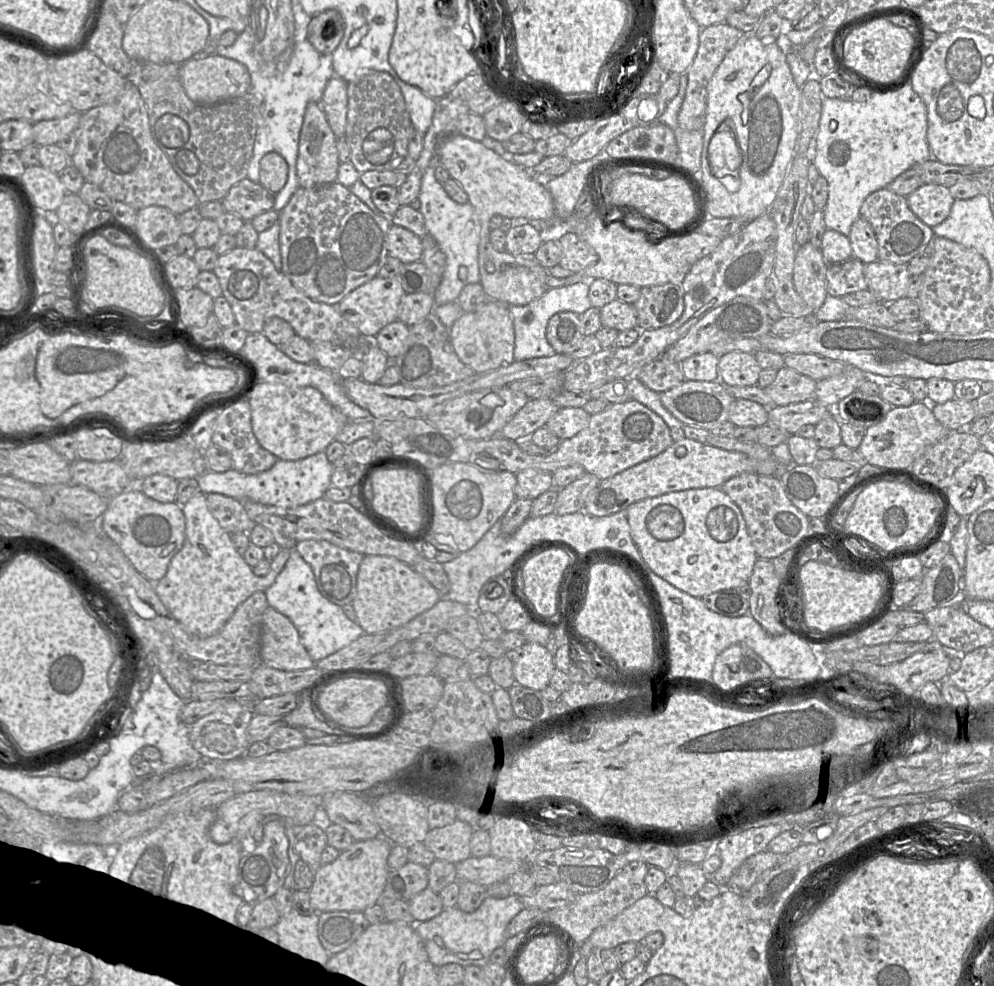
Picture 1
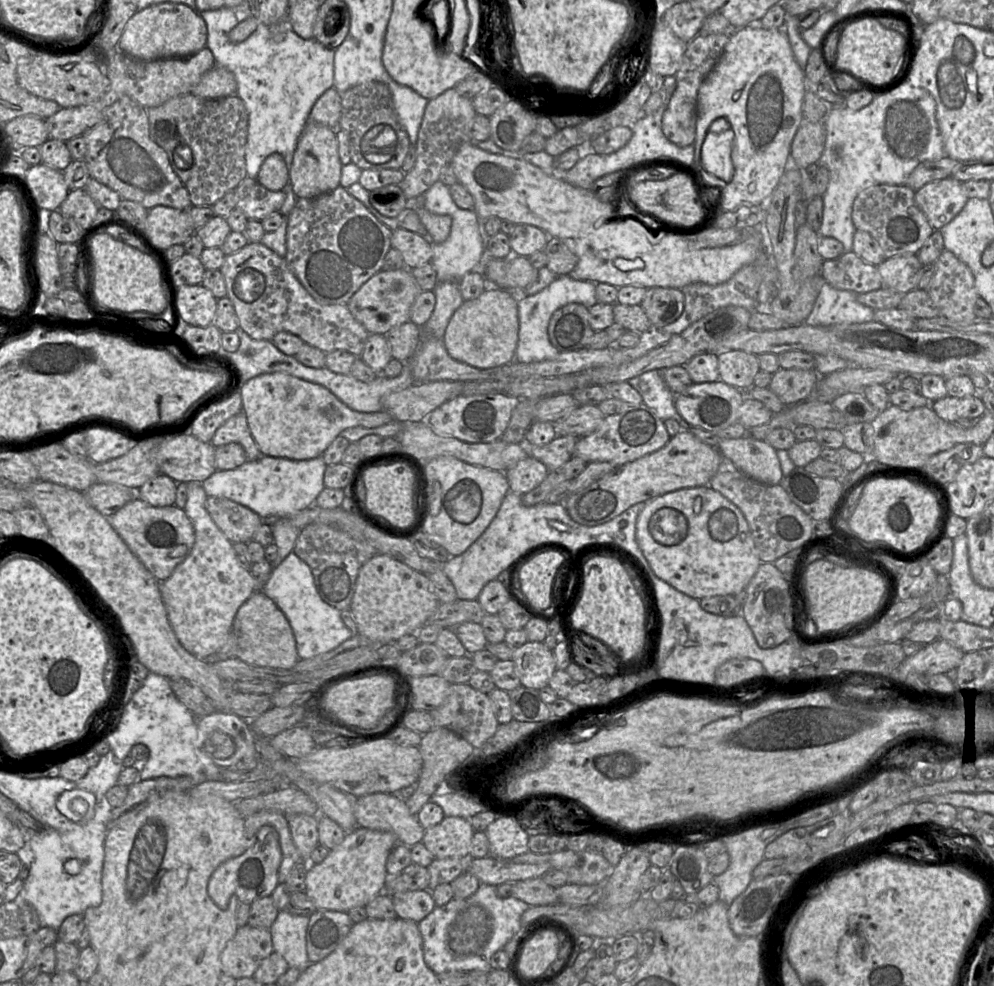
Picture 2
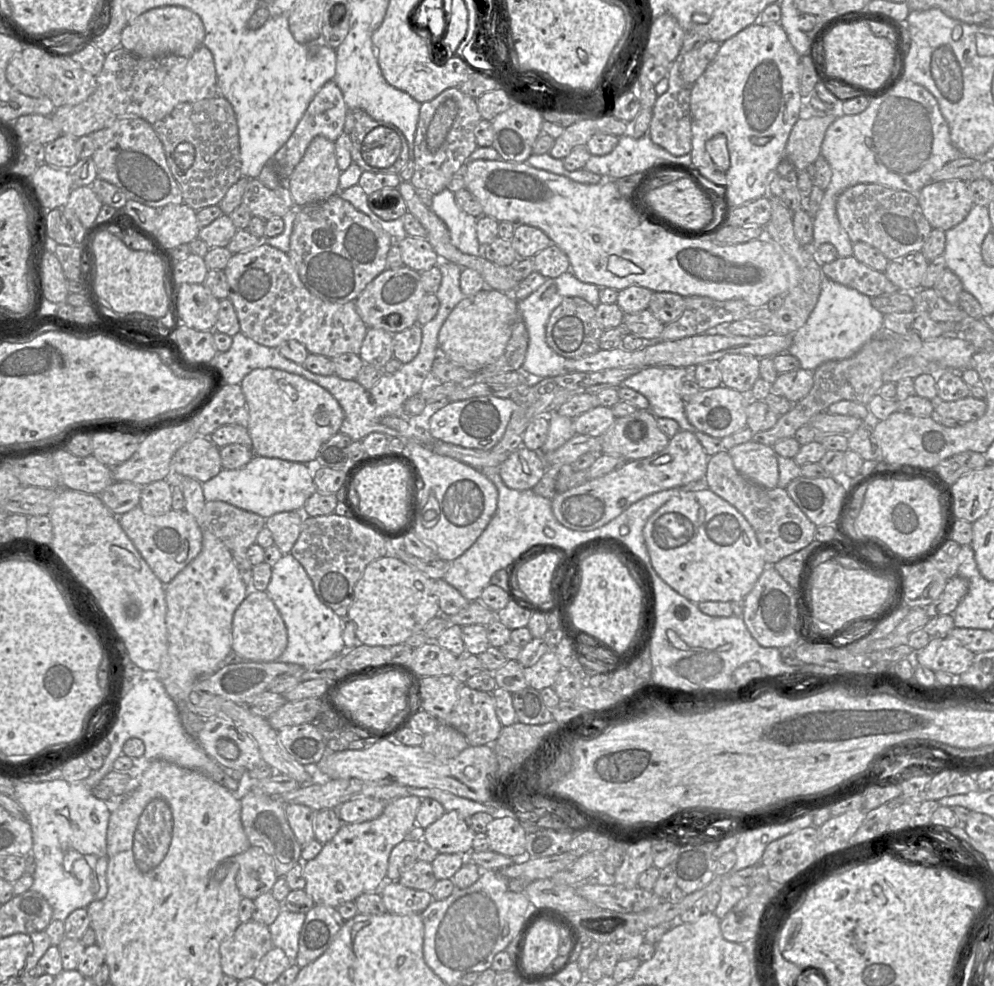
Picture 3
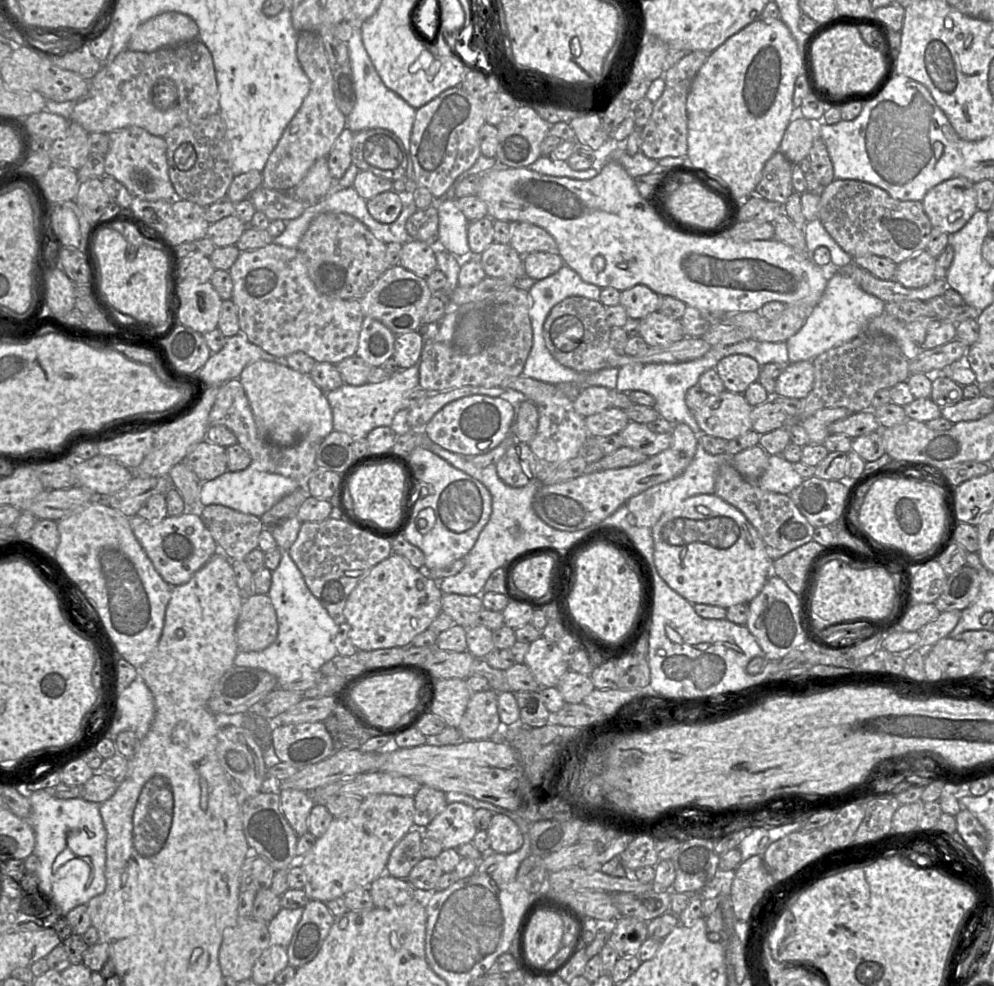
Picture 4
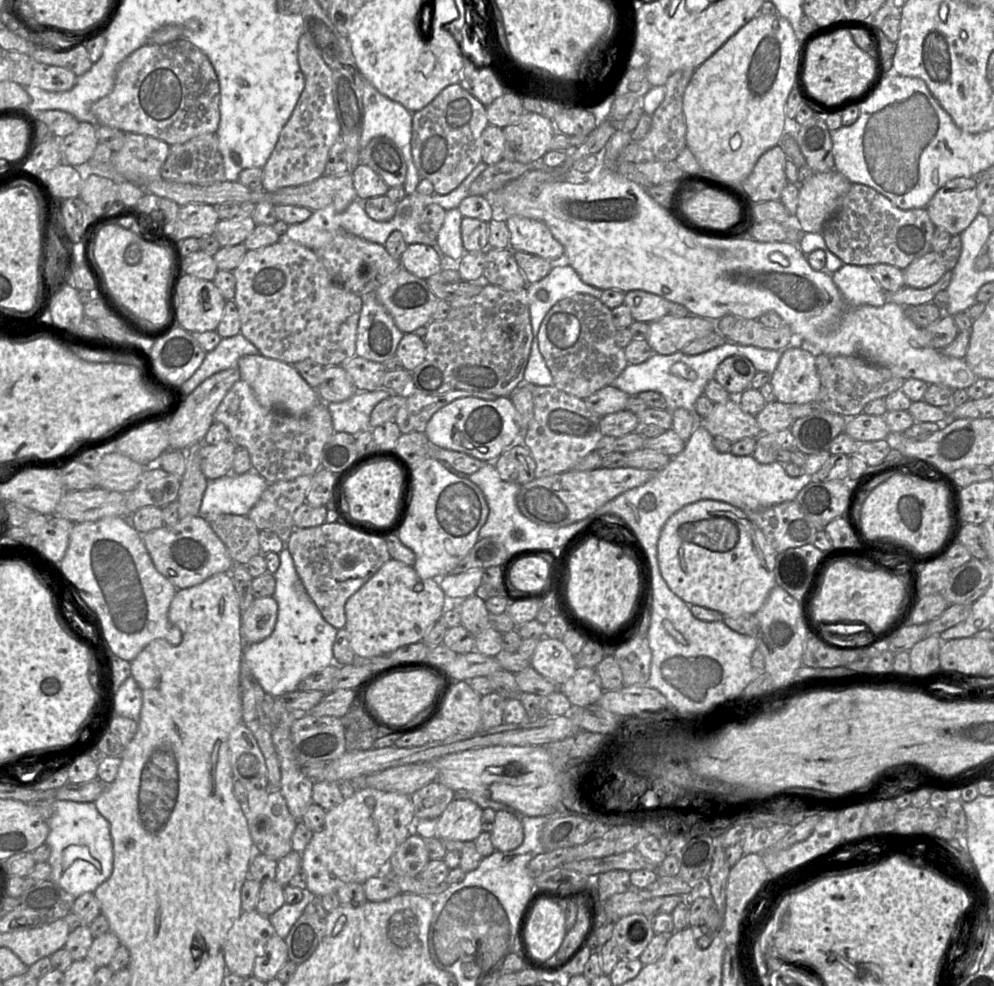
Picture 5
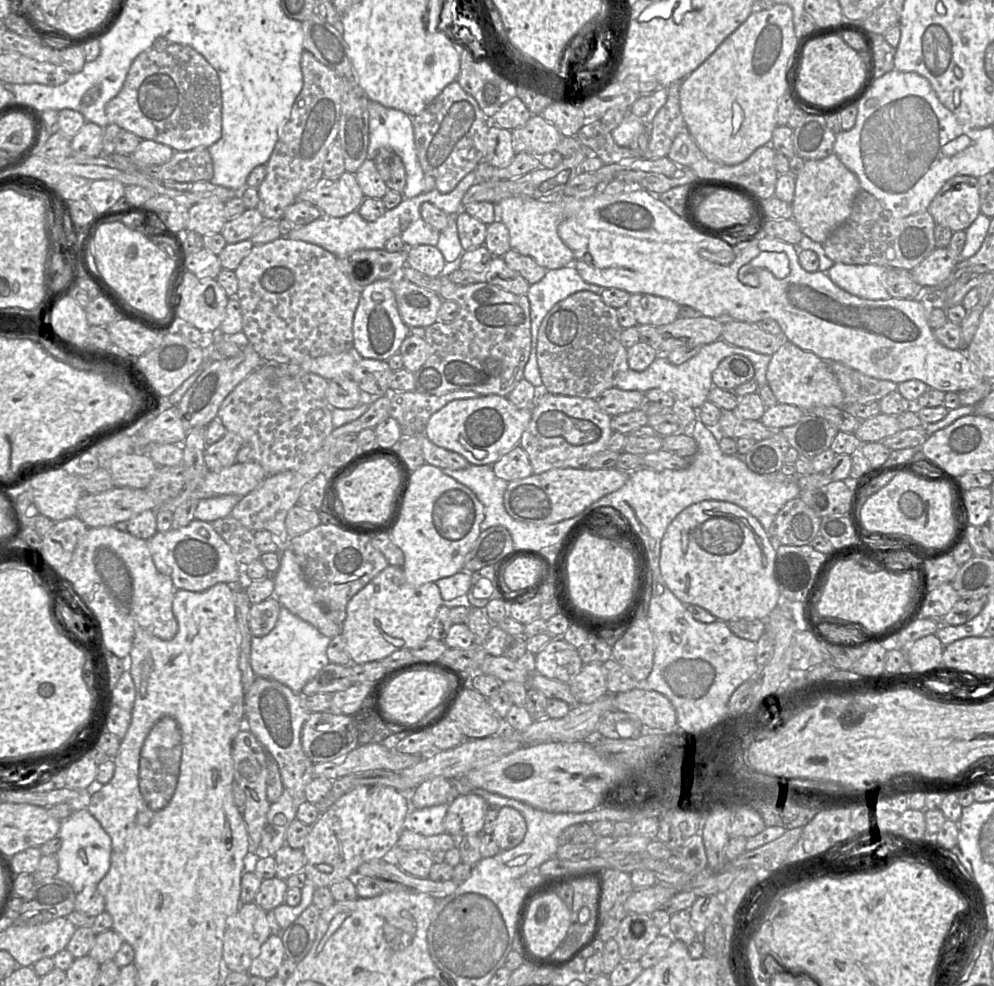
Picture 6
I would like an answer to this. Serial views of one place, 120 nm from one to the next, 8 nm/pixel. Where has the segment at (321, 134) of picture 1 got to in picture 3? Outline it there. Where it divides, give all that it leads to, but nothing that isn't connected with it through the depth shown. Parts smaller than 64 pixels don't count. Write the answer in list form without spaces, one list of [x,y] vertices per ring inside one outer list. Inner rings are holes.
[[[323,136],[315,137],[287,181],[296,207],[323,202],[339,192],[341,170],[337,165],[335,143]]]

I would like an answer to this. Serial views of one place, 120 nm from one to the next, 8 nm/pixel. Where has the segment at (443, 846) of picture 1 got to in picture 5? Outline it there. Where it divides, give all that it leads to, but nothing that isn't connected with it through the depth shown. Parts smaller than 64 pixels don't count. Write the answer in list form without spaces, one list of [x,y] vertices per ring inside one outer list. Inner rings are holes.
[[[454,798],[437,819],[436,835],[441,840],[475,841],[482,832],[483,809],[470,799]]]

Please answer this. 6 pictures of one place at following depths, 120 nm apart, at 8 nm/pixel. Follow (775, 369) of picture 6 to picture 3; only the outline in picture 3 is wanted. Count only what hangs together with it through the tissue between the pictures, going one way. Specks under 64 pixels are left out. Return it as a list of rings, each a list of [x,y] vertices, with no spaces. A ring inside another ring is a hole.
[[[799,368],[778,374],[771,391],[793,404],[803,399],[814,385],[814,371]]]

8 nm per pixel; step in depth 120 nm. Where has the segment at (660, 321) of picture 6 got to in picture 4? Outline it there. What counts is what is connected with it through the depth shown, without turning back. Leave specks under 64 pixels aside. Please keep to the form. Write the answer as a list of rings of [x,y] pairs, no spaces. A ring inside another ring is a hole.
[[[638,284],[622,291],[620,305],[622,305],[631,319],[641,320],[647,315],[659,311],[661,296],[649,287]]]

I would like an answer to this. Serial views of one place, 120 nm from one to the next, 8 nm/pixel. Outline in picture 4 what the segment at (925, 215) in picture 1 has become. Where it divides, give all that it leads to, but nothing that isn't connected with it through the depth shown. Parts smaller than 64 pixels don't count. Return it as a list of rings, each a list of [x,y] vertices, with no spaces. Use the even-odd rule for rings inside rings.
[[[955,176],[927,192],[922,205],[933,228],[950,235],[967,224],[978,210],[974,184]]]

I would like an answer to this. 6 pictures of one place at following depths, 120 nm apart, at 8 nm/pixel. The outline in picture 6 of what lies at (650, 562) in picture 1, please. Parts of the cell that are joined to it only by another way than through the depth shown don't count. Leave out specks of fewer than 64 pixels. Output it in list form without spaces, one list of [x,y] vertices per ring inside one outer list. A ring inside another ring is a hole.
[[[705,500],[685,508],[669,524],[661,541],[659,565],[667,587],[685,605],[697,605],[723,622],[765,620],[780,602],[775,556],[775,541],[754,516],[730,502]]]

